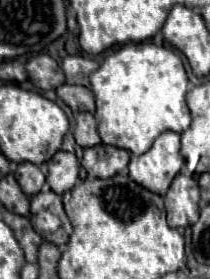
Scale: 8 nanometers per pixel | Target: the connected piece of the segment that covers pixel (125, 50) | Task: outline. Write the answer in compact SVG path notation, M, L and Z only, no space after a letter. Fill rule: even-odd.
M149 40L139 44L125 44L113 54L109 54L99 66L99 70L95 70L89 76L89 80L91 80L91 90L95 94L95 118L99 122L102 144L129 150L131 154L145 154L161 132L167 130L185 132L191 124L191 112L185 102L189 80L185 74L183 60L177 56L173 48L157 46Z

